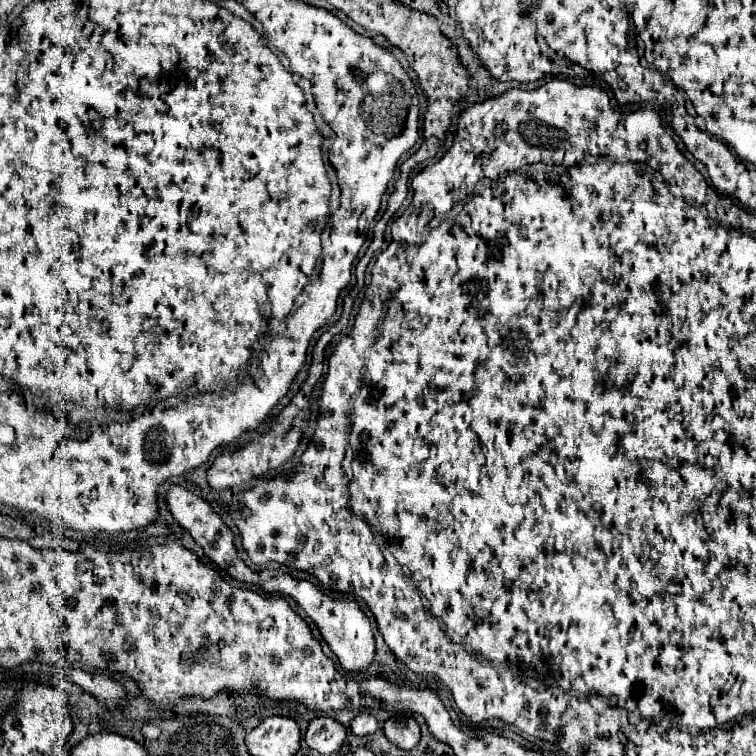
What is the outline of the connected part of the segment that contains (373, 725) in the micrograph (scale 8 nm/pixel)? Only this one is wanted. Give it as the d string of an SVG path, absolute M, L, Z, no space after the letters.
M359 714L359 716L355 716L355 718L349 722L349 732L355 734L355 736L373 734L377 728L379 728L377 720L371 718L369 714Z

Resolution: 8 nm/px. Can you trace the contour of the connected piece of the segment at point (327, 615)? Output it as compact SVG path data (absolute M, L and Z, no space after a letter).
M297 580L295 588L291 590L291 596L303 608L303 612L319 626L325 642L329 644L329 648L337 656L339 664L347 672L361 672L371 664L371 660L375 656L373 632L371 632L371 624L369 624L367 616L359 610L355 600L351 600L351 598L331 598L307 580Z

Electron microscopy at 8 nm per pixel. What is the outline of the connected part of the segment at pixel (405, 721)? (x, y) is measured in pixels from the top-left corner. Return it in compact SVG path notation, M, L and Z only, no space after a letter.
M397 716L397 718L389 718L383 724L383 732L387 736L389 742L397 744L403 750L411 750L419 744L421 732L419 726L415 722L413 716Z

